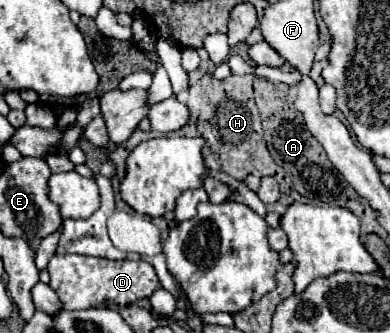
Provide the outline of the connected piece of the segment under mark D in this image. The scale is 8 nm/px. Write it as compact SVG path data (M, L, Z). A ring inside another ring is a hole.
M57 253L49 261L47 271L51 275L49 287L53 287L53 291L57 291L61 305L69 311L99 307L103 301L131 305L135 301L151 297L151 293L159 285L159 279L157 279L153 267L145 261L109 261L109 259L87 257L87 255Z

